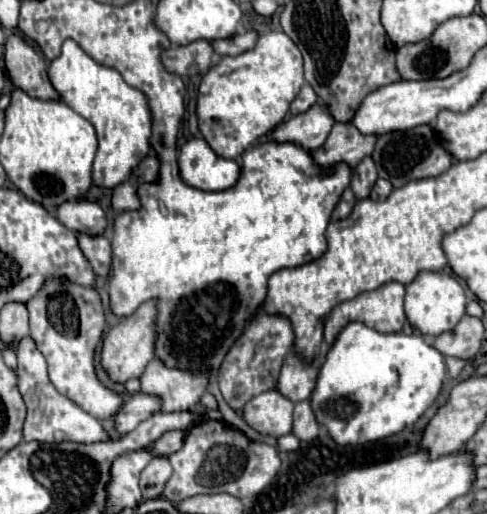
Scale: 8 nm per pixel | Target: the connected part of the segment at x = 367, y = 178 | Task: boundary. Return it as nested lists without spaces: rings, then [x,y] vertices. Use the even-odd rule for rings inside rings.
[[[365,157],[355,169],[353,169],[353,177],[351,177],[351,189],[355,193],[357,199],[365,199],[369,197],[371,187],[377,181],[377,171],[375,171],[375,163],[371,157]]]

